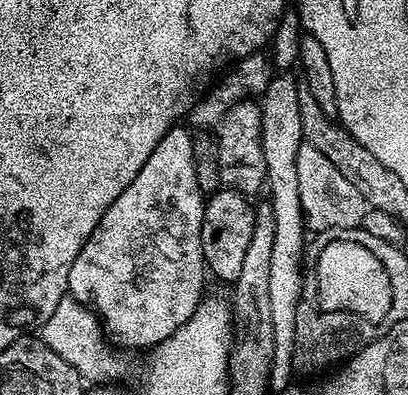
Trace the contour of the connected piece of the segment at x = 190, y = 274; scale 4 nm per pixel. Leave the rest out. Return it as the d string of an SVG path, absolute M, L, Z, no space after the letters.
M182 127L170 128L168 134L164 134L164 138L160 138L156 150L152 150L152 155L148 157L148 162L144 162L144 166L140 166L140 174L136 174L136 178L132 178L132 186L128 186L128 190L124 190L124 194L120 194L120 198L116 198L116 202L112 202L112 206L108 206L108 210L104 214L104 218L100 218L96 230L92 230L88 242L84 242L84 250L80 250L80 254L76 254L76 262L72 262L72 270L68 270L69 295L77 300L79 304L85 304L104 325L105 331L109 335L110 332L114 335L115 342L122 348L149 350L154 345L164 342L164 338L171 336L177 328L184 326L184 322L188 322L188 318L192 318L196 306L204 298L202 283L208 280L208 269L206 260L202 256L200 230L202 229L202 219L204 218L206 206L204 193L202 193L200 186L196 182L196 166L192 158L194 136L188 129Z

